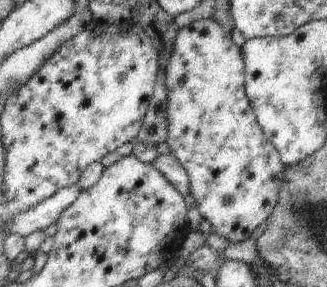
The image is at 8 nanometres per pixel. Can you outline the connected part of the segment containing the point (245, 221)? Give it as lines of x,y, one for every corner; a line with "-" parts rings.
206,18
177,29
172,51
163,67
163,85
166,89
164,117
167,125
165,142
168,154
174,156
184,168
188,194
194,198
194,207
197,207
201,219
206,219
210,224
210,233
236,244
248,238
270,215
285,168
278,152
265,138
255,120
243,81
241,51
218,22

